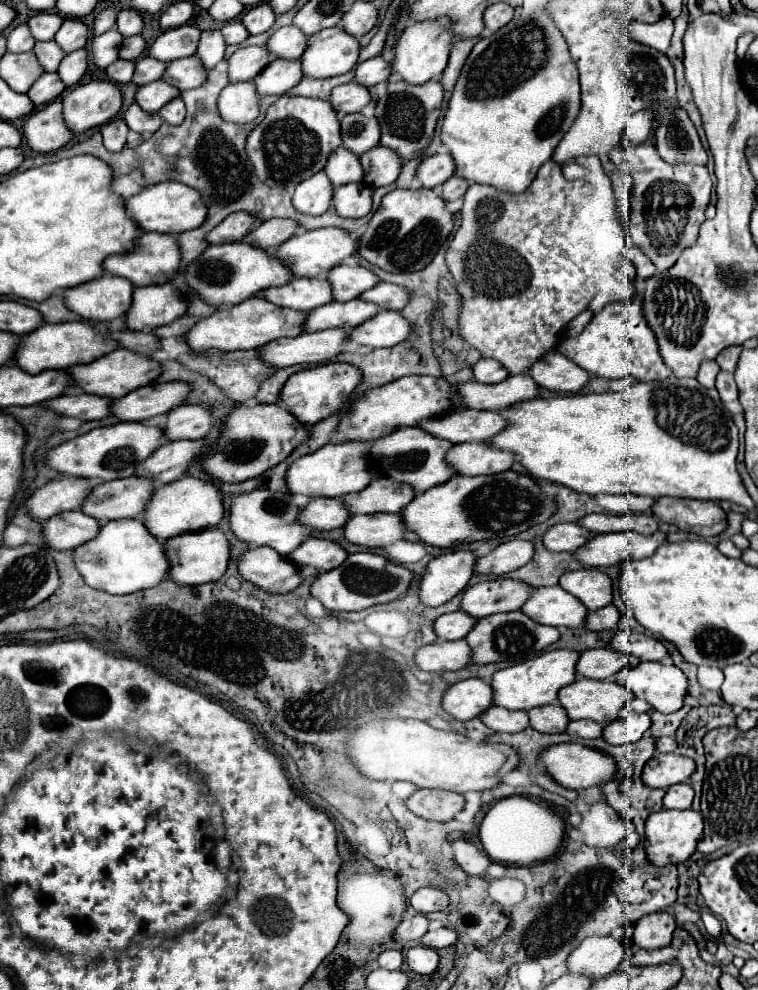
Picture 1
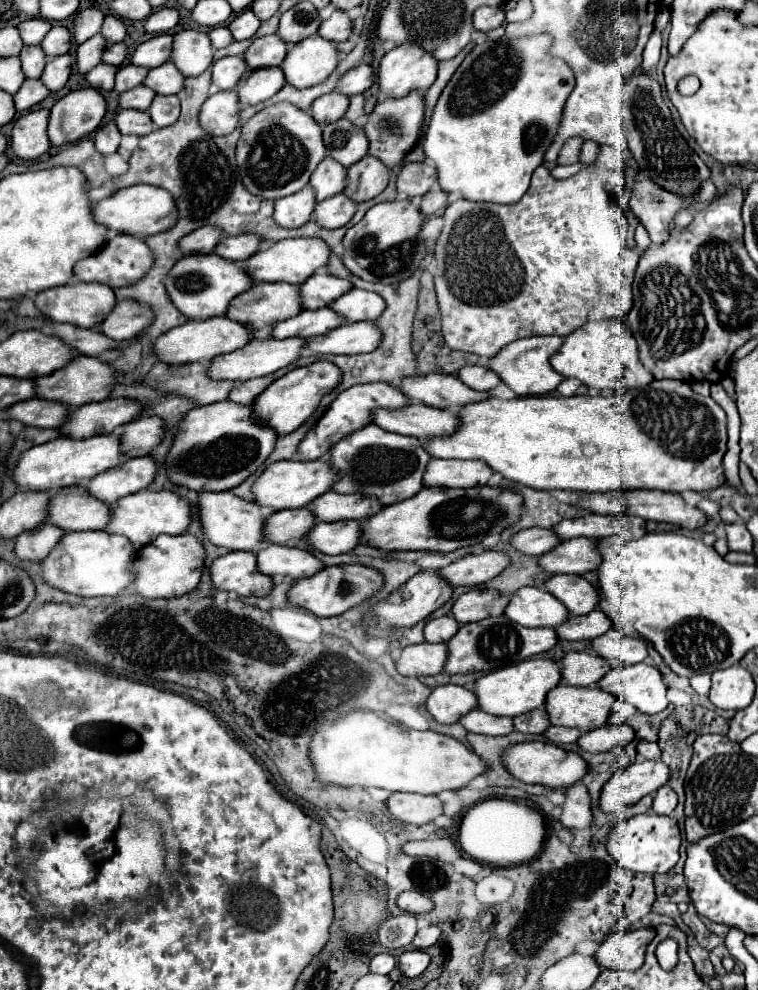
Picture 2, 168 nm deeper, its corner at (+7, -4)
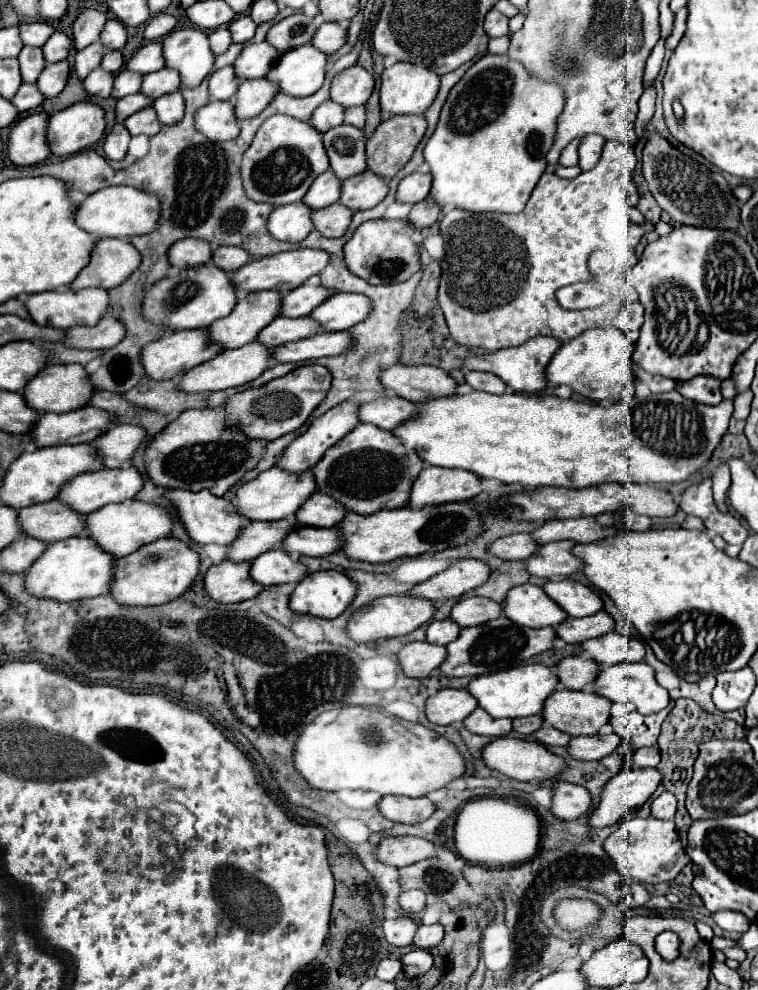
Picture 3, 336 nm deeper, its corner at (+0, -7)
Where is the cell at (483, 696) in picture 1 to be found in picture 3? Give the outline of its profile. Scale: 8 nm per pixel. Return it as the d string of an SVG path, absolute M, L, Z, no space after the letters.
M445 688L427 700L425 714L429 722L447 726L447 724L463 722L477 706L479 706L477 700L467 690Z

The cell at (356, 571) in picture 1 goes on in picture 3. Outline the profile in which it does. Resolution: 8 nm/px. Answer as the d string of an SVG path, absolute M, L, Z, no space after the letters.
M313 572L297 584L291 594L289 608L297 614L337 618L355 600L355 594L357 582L347 578L343 572Z

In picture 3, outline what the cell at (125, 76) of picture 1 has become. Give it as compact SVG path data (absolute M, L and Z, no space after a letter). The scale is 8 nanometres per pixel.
M97 68L93 70L85 80L83 80L83 86L89 94L93 96L101 96L101 98L109 98L111 96L111 90L113 90L113 80L115 80L115 74L103 70L103 68Z

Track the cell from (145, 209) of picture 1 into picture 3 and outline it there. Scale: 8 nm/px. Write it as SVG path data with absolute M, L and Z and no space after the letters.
M111 186L91 194L77 210L77 226L85 228L89 234L97 238L131 238L141 234L151 234L157 230L161 218L161 202L155 194L129 188L129 186Z

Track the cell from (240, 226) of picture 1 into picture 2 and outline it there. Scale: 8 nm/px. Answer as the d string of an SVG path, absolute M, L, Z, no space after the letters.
M202 227L192 231L190 235L184 235L178 241L178 247L182 251L182 255L196 255L196 253L212 253L216 243L220 241L222 231L218 227Z

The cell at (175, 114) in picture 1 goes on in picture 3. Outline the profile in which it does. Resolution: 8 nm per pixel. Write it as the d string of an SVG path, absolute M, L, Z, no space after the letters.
M173 92L173 94L167 94L167 96L157 98L153 102L153 108L155 108L157 116L159 116L159 122L165 124L165 126L169 126L169 124L181 122L185 102L183 102L181 92Z

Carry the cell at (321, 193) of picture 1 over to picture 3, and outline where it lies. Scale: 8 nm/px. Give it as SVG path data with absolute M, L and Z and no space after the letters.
M303 202L279 206L271 212L267 228L277 240L299 242L313 230L311 212L313 210Z

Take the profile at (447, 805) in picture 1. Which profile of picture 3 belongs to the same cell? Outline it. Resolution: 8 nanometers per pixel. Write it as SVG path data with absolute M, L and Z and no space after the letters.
M383 796L379 810L385 818L401 824L419 824L427 820L437 806L429 798L409 798L409 796Z

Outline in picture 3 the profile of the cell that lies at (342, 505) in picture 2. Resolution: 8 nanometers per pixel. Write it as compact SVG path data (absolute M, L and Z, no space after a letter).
M313 494L295 514L297 522L303 526L317 526L317 528L331 528L337 526L345 514L345 506L341 506L337 500L329 498L329 494Z

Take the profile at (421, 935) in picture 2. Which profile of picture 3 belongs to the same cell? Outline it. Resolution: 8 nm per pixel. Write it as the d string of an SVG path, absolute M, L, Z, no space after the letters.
M433 924L433 926L419 926L417 934L415 934L415 940L413 944L417 948L423 948L423 950L431 950L435 946L439 946L443 940L443 926L441 924Z

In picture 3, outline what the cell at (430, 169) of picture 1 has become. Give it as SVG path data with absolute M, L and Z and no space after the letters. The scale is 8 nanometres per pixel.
M413 172L405 176L397 188L397 200L411 204L425 200L431 190L431 180L433 180L431 174L421 174L421 172Z

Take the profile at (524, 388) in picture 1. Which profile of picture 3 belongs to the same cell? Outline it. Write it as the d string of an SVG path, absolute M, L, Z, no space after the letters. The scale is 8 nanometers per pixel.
M395 364L381 372L381 382L385 388L395 390L397 396L415 404L457 394L457 382L445 370L435 366Z

